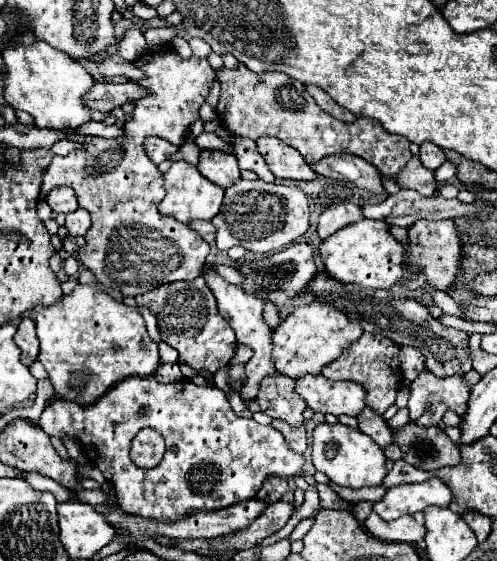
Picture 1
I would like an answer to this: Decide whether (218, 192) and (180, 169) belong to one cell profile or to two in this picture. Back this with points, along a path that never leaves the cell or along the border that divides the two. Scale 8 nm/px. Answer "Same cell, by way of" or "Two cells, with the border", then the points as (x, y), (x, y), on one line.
Same cell, by way of (198, 199)

